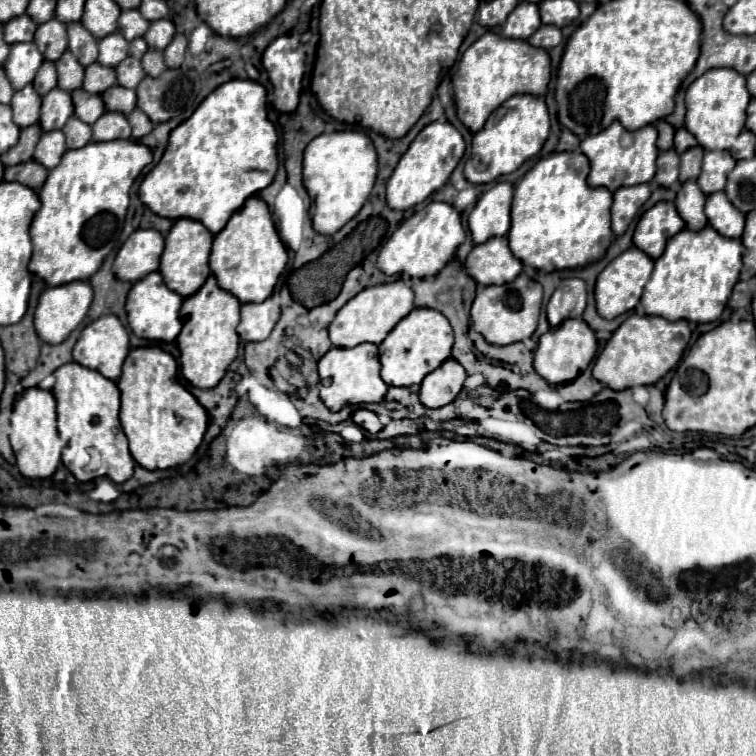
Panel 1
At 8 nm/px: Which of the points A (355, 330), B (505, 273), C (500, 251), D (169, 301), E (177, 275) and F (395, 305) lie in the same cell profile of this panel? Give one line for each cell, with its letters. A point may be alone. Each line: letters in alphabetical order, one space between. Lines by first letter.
A F
B C
D
E

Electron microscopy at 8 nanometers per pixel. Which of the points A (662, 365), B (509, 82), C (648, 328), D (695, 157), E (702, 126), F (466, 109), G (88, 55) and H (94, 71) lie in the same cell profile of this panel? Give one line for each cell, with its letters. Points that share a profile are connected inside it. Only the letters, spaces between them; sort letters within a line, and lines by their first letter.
A C
B F
D
E
G
H

